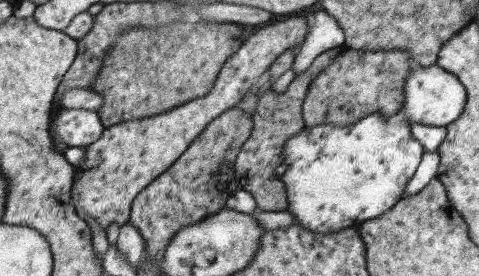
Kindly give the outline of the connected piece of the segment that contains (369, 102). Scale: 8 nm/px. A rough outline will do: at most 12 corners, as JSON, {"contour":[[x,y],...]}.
{"contour":[[402,49],[342,53],[310,83],[305,125],[397,117]]}

